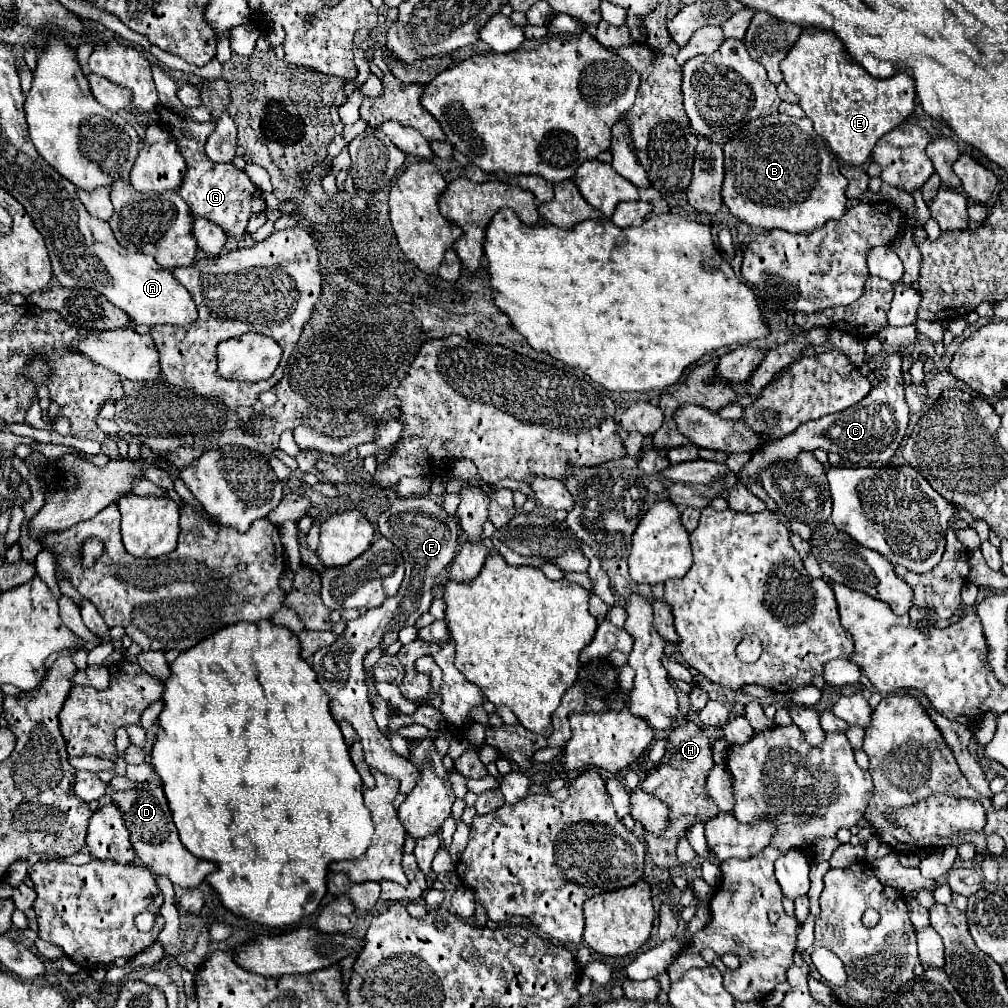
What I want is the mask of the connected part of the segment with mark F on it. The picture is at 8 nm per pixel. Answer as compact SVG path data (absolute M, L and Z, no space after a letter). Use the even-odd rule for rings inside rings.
M413 496L413 498L395 498L395 500L391 502L391 506L379 516L379 520L377 520L377 530L379 530L385 538L389 538L389 540L401 550L401 554L403 554L403 558L405 558L405 568L407 568L407 572L405 572L405 582L401 584L401 590L397 592L397 596L387 598L385 604L381 604L379 608L367 610L363 616L359 616L359 618L355 618L355 620L349 620L349 622L347 622L347 628L345 628L345 634L343 634L335 644L317 650L315 656L313 656L313 670L317 670L317 682L321 684L321 688L323 688L323 690L329 694L329 698L331 698L331 714L333 714L333 718L335 718L337 722L341 722L341 720L351 722L353 728L355 728L355 732L357 732L357 736L361 738L363 750L365 750L365 762L367 762L371 768L377 768L377 770L381 770L383 774L389 774L389 776L397 778L397 780L401 782L399 792L407 794L407 792L411 792L411 790L415 788L415 784L419 782L421 772L419 772L419 768L417 768L411 760L399 756L399 754L391 748L389 740L379 732L379 728L377 728L377 724L375 724L375 720L373 720L373 714L371 714L369 698L367 698L363 658L365 658L365 654L367 654L373 646L377 646L377 644L381 642L381 638L383 638L383 634L385 634L387 630L395 630L395 632L397 632L397 630L401 630L403 626L413 626L415 620L417 620L423 612L429 612L429 606L431 606L431 602L433 602L433 584L435 584L435 578L451 564L451 560L453 560L455 552L457 552L459 528L457 518L455 518L455 516L449 516L435 500L431 500L431 498L427 498L427 496Z

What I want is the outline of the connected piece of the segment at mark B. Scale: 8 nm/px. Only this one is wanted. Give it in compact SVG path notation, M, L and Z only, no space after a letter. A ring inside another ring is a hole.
M775 114L769 118L753 120L751 124L731 138L725 146L725 182L723 182L723 202L739 220L765 228L765 230L787 230L795 234L805 234L813 228L823 226L833 218L841 218L847 210L847 180L839 172L837 156L827 148L825 140L815 132L809 118L789 118L785 114Z

